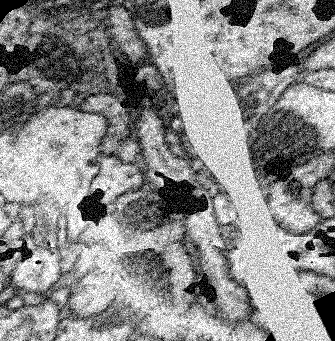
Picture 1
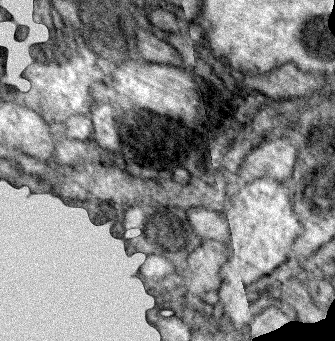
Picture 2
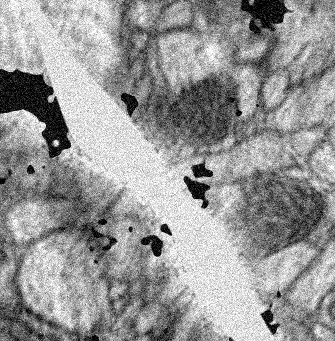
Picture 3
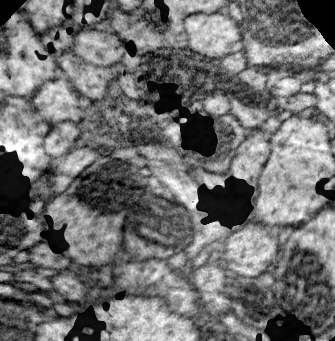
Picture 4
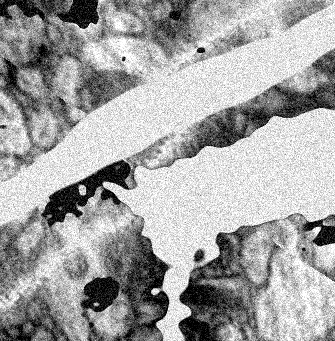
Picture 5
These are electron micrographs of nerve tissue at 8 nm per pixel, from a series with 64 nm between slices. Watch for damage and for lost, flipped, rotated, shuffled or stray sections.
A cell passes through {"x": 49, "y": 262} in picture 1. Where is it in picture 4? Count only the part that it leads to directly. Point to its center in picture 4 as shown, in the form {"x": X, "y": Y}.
{"x": 288, "y": 87}

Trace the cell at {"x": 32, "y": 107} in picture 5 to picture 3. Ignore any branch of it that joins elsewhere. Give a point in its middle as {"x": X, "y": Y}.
{"x": 287, "y": 116}

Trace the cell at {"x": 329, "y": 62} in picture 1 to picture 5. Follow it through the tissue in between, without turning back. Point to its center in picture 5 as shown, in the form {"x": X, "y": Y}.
{"x": 163, "y": 11}

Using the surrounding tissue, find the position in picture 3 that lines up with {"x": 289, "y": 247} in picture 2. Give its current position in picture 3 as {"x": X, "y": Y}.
{"x": 26, "y": 299}

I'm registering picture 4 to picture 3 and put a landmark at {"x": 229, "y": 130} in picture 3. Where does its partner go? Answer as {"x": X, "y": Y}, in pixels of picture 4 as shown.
{"x": 113, "y": 158}

